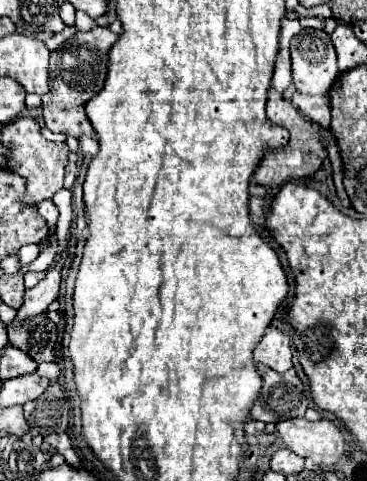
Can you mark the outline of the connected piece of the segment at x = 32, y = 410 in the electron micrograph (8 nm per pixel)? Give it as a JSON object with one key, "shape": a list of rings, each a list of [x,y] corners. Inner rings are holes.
{"shape":[[[51,383],[41,399],[23,405],[27,425],[33,435],[51,435],[67,429],[69,405],[65,401],[65,391],[57,383]],[[63,399],[63,401],[61,401]]]}

